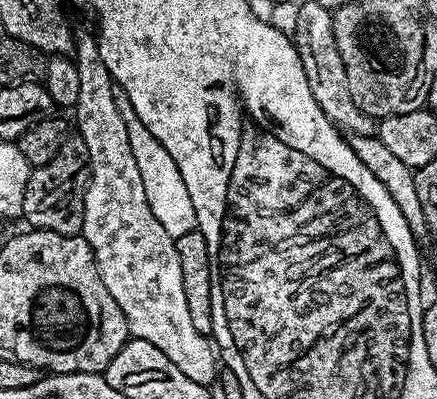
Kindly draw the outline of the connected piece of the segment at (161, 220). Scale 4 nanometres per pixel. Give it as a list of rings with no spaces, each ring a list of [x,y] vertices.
[[[113,85],[114,104],[118,104],[118,112],[122,112],[122,120],[126,120],[126,132],[130,136],[130,152],[134,152],[134,160],[138,160],[138,173],[142,176],[142,188],[146,188],[146,200],[150,204],[150,212],[154,212],[154,220],[166,228],[171,238],[178,239],[186,236],[186,232],[197,229],[194,204],[190,201],[190,192],[186,192],[186,184],[182,181],[182,172],[178,172],[178,164],[154,140],[154,136],[148,134],[142,120],[136,118],[132,111],[130,100],[126,92],[118,85]]]

